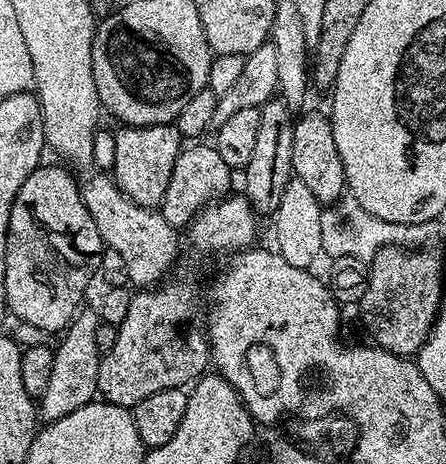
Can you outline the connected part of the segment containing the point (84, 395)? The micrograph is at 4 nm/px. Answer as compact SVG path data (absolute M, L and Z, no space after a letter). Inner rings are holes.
M98 308L86 309L72 317L70 325L54 346L53 372L49 384L45 387L45 395L37 401L37 413L44 422L50 423L57 419L65 419L65 415L73 415L73 411L96 400L99 392L97 371L101 354L97 347L97 327L101 322Z

